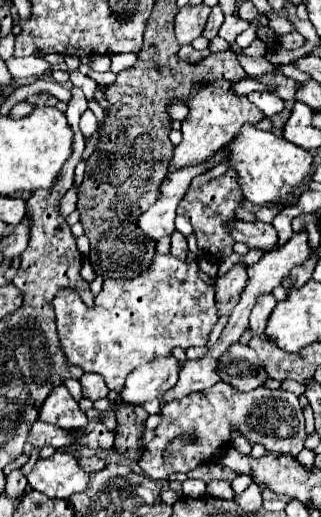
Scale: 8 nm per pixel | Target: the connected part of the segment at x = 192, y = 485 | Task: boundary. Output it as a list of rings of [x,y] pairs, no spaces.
[[[186,479],[182,483],[182,493],[184,493],[184,497],[198,499],[198,497],[202,497],[206,493],[206,483],[198,481],[198,479]]]

